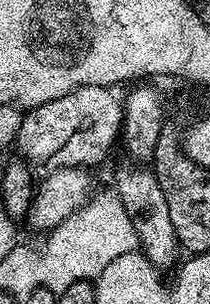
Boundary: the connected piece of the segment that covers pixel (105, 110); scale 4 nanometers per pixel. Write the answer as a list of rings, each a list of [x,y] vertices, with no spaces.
[[[81,86],[68,96],[60,96],[60,100],[33,107],[20,124],[16,150],[22,153],[21,161],[41,172],[73,166],[94,168],[97,162],[104,161],[110,149],[119,145],[124,123],[124,106],[114,93],[105,86]]]

